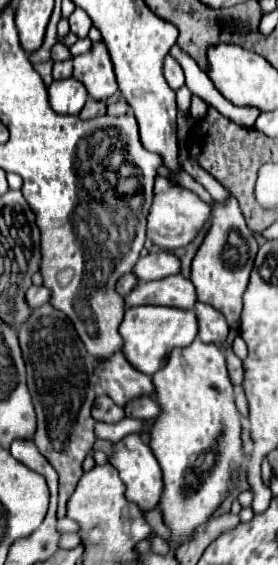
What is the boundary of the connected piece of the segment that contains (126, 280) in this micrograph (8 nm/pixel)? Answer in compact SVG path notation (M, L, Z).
M126 273L126 275L122 275L120 279L118 279L118 283L116 283L116 291L118 291L118 295L126 295L126 293L130 293L132 291L132 287L136 285L136 279L134 279L134 275L132 273Z

